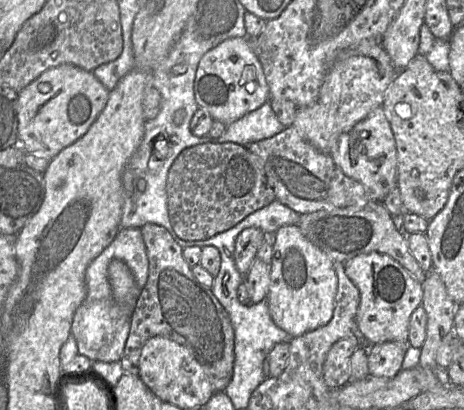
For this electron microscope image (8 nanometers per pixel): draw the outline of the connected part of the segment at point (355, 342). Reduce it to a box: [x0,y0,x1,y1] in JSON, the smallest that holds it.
[323,334,361,389]

